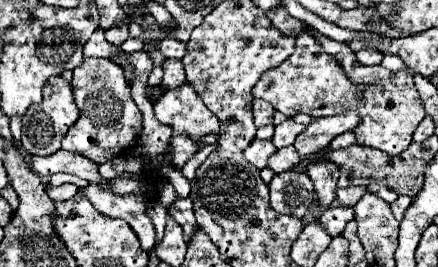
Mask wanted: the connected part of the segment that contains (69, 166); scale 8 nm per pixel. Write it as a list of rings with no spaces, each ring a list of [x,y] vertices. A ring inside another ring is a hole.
[[[60,150],[52,156],[40,158],[40,156],[32,156],[32,170],[36,174],[40,174],[42,178],[48,178],[54,172],[68,172],[74,176],[80,176],[84,180],[88,180],[90,184],[102,184],[102,176],[98,174],[98,166],[92,164],[92,160],[78,156],[76,152],[66,152]]]

